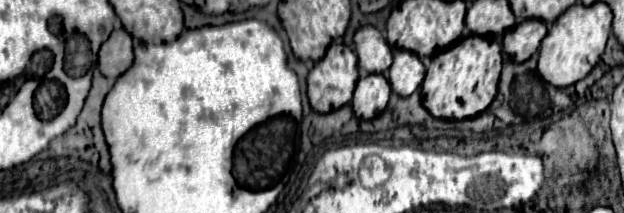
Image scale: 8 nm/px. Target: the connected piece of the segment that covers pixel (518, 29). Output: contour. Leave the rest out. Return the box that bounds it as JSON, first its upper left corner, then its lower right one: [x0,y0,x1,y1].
[502,20,548,62]

